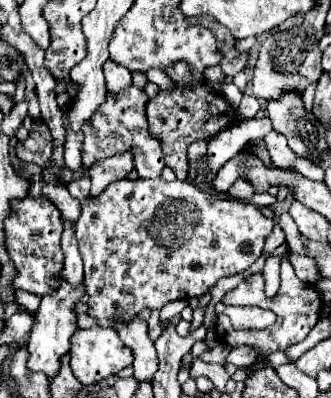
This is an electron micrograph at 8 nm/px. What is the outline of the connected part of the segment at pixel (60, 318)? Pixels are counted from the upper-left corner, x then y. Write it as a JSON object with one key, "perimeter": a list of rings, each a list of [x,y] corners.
{"perimeter":[[[61,280],[59,290],[41,298],[39,312],[33,316],[35,326],[31,330],[31,338],[27,344],[27,352],[29,352],[27,368],[29,368],[29,372],[43,372],[49,380],[57,376],[59,366],[61,366],[61,358],[69,352],[69,338],[77,330],[77,326],[75,326],[77,316],[73,312],[73,306],[79,302],[81,296],[83,296],[83,284],[75,288],[75,286],[67,286],[67,282]]]}

